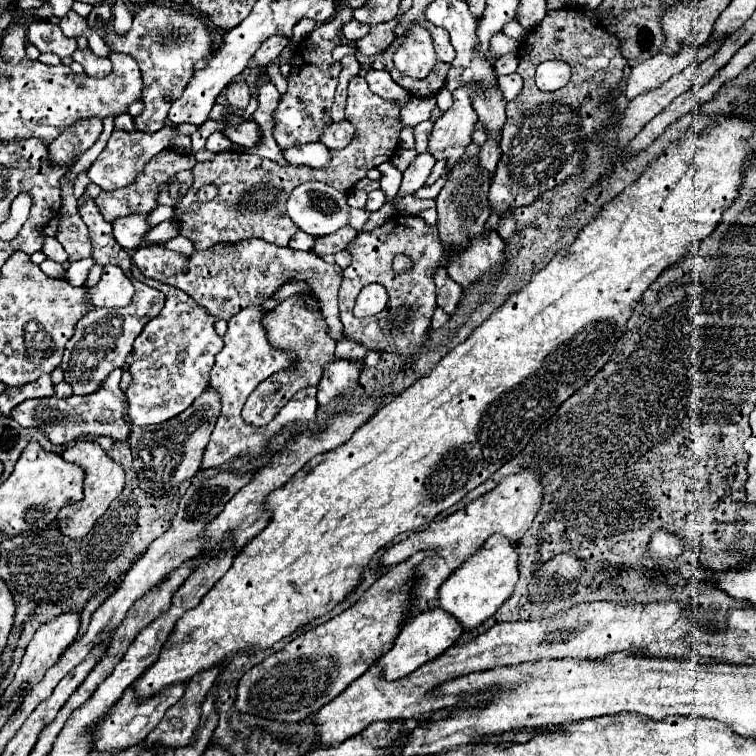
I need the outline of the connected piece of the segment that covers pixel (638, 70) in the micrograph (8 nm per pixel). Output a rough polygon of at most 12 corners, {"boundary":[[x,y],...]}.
{"boundary":[[722,41],[700,51],[682,45],[674,55],[660,51],[632,69],[626,97],[658,87],[688,63],[704,61]]}

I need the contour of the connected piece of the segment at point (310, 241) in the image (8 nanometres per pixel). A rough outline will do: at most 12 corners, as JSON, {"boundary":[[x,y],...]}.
{"boundary":[[298,231],[290,241],[292,249],[312,249],[314,237]]}

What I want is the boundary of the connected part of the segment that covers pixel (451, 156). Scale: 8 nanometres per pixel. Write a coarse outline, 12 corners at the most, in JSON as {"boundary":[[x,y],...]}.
{"boundary":[[476,83],[454,91],[454,103],[430,133],[430,153],[452,167],[472,141],[478,121]]}

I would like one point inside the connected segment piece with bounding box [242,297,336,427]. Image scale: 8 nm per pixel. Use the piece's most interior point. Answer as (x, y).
(290, 327)

